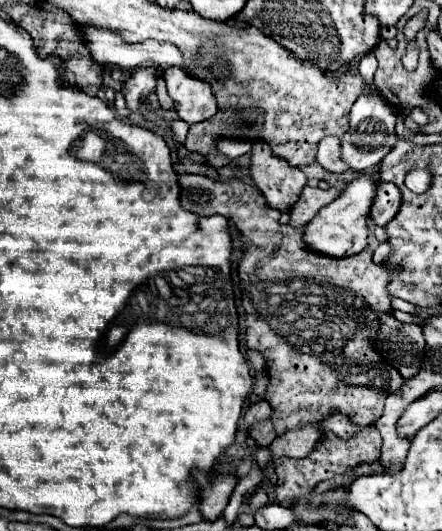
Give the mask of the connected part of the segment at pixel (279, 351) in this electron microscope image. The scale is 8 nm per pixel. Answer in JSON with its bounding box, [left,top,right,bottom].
[232,179,404,507]

